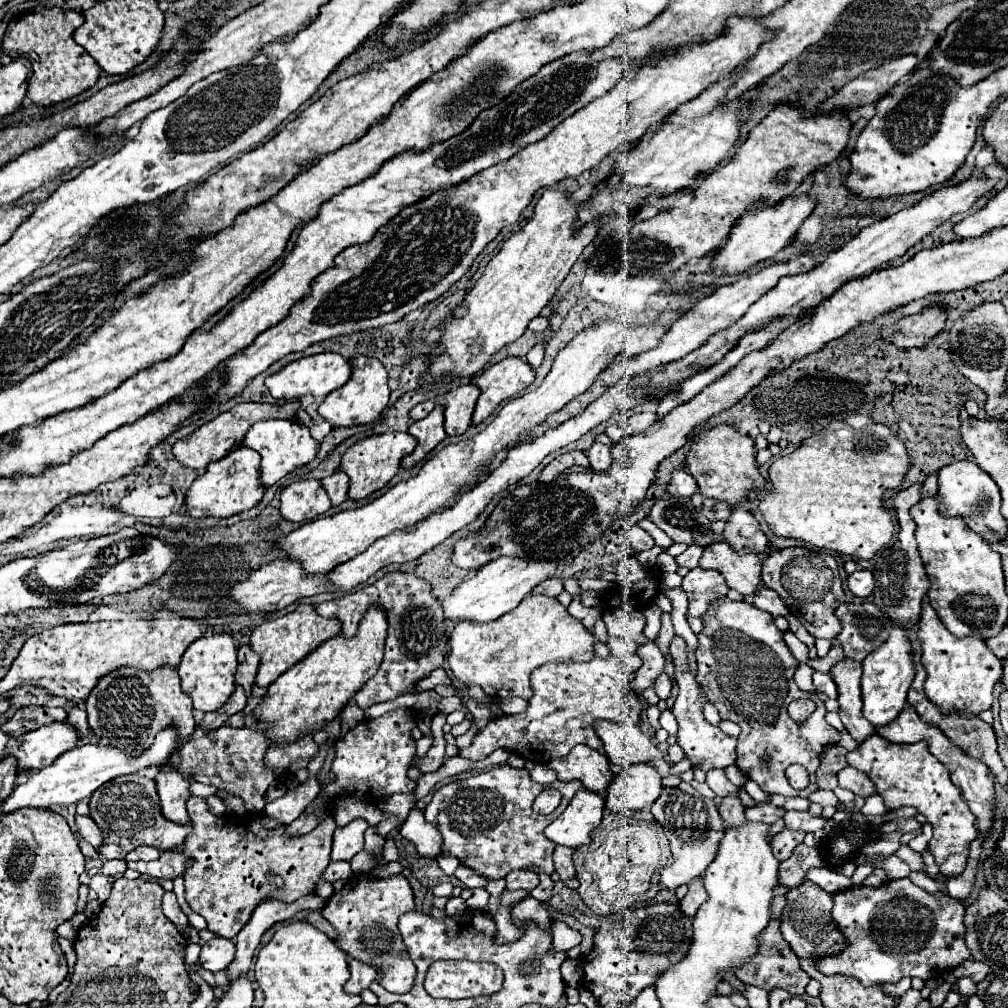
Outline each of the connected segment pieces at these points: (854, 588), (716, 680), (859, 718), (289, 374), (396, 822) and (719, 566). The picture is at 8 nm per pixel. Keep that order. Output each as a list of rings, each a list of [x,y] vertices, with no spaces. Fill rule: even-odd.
[[[855,570],[849,580],[847,580],[847,586],[849,590],[859,596],[859,598],[867,598],[871,592],[873,592],[873,586],[875,586],[875,580],[873,580],[873,574],[869,570]]]
[[[727,596],[715,600],[715,604],[703,616],[703,630],[697,636],[697,680],[707,698],[717,706],[721,720],[731,720],[741,728],[737,738],[737,766],[739,770],[767,794],[795,796],[797,790],[785,778],[785,770],[791,764],[801,764],[811,776],[811,786],[801,790],[809,796],[817,790],[815,770],[819,768],[819,756],[827,746],[839,742],[839,732],[825,722],[825,704],[815,692],[803,692],[793,680],[799,662],[783,640],[783,632],[775,626],[769,612],[763,612],[747,602],[731,602]],[[797,698],[811,698],[817,710],[803,722],[795,722],[787,714],[787,706]],[[769,756],[769,764],[763,766],[761,758]]]
[[[841,660],[831,670],[833,680],[839,686],[839,716],[847,732],[855,738],[855,742],[863,742],[867,736],[875,732],[875,726],[863,718],[863,702],[861,702],[861,664],[853,660]]]
[[[323,352],[323,354],[307,356],[307,358],[287,364],[281,372],[269,376],[265,380],[265,384],[271,392],[271,396],[277,400],[299,400],[303,396],[315,396],[315,398],[323,400],[329,392],[341,388],[349,378],[351,378],[349,360],[345,360],[341,354],[335,354],[335,352]]]
[[[393,794],[393,796],[387,796],[383,800],[379,800],[379,808],[389,816],[387,820],[383,820],[381,824],[377,824],[377,830],[381,836],[385,836],[389,830],[393,828],[399,828],[407,816],[409,816],[409,810],[415,806],[415,796],[413,794]]]
[[[725,540],[703,550],[699,568],[717,570],[729,588],[735,588],[745,598],[753,596],[761,586],[761,558],[757,554],[739,556]]]

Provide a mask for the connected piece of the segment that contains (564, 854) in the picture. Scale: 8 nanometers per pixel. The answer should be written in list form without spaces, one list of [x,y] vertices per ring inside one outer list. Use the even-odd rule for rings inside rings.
[[[557,846],[557,848],[555,848],[555,854],[553,854],[553,860],[555,860],[555,872],[561,876],[561,882],[563,882],[567,888],[577,890],[577,888],[579,888],[579,880],[575,878],[575,866],[573,866],[571,854],[573,854],[571,848]]]

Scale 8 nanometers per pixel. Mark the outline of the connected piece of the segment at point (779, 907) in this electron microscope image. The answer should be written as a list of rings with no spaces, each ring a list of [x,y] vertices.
[[[775,896],[775,904],[771,910],[771,924],[765,928],[763,936],[761,936],[761,946],[759,952],[751,958],[751,964],[747,964],[747,968],[739,968],[739,972],[735,972],[735,976],[743,982],[743,984],[753,984],[759,986],[767,992],[775,990],[775,988],[783,988],[793,996],[803,996],[805,994],[805,986],[809,982],[809,976],[799,968],[799,958],[795,956],[795,952],[791,950],[791,946],[783,940],[781,936],[781,912],[785,908],[787,900],[785,896]]]

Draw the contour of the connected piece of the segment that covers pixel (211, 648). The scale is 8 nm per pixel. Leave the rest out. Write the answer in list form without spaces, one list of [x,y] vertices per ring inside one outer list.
[[[229,634],[203,636],[195,640],[177,668],[181,676],[181,690],[193,700],[193,708],[201,712],[219,710],[235,690],[235,670],[237,670],[237,648]]]

